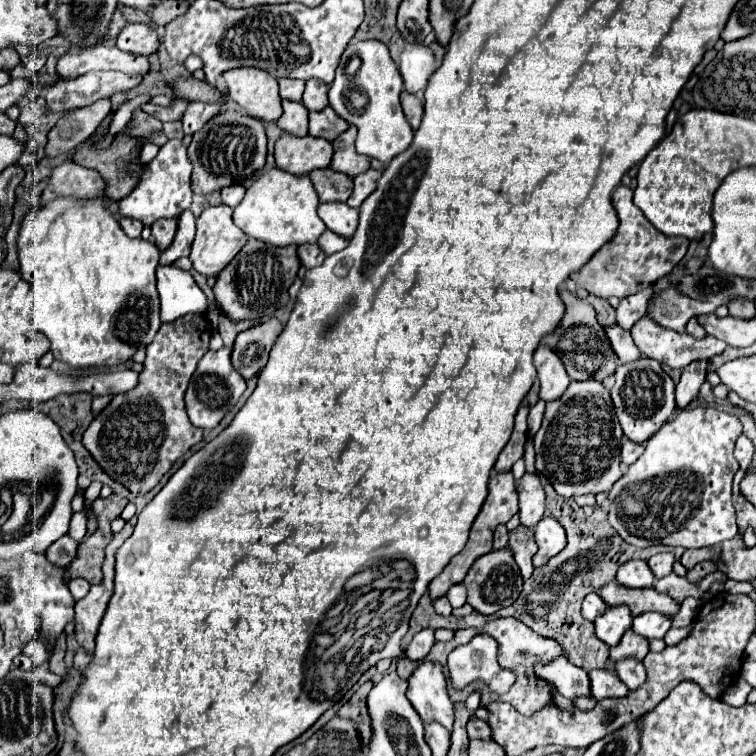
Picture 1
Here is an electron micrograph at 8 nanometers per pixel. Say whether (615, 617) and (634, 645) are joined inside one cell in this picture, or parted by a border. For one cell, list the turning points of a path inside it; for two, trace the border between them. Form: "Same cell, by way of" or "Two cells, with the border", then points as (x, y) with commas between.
Two cells, with the border (609, 647), (616, 646), (622, 639), (622, 636), (632, 629)

